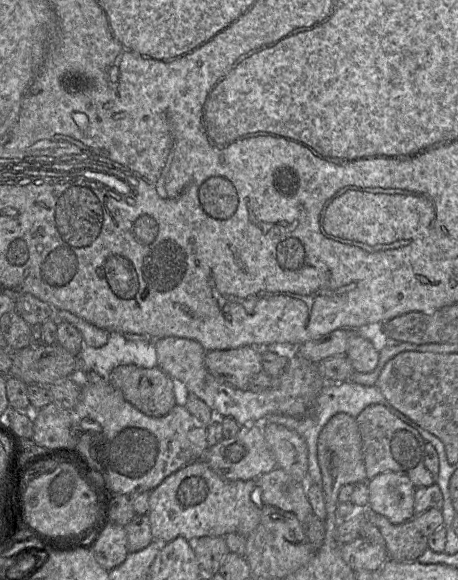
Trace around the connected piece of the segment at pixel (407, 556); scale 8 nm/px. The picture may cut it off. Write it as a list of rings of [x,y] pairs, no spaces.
[[[368,508],[367,521],[377,527],[381,533],[389,559],[397,562],[415,562],[428,548],[427,538],[415,528],[411,521],[393,524],[384,516]]]

